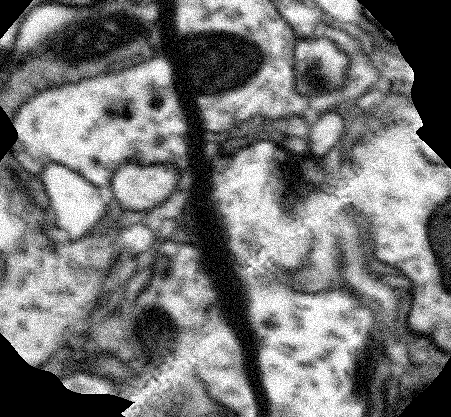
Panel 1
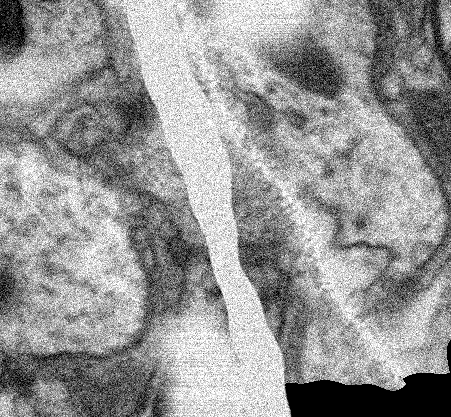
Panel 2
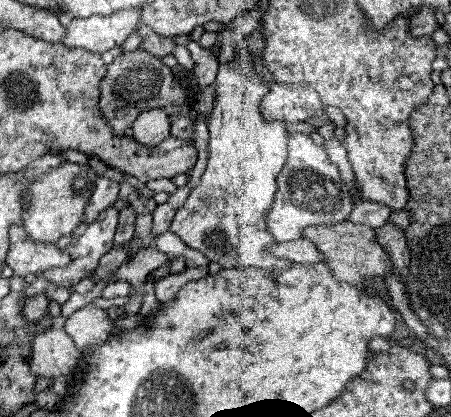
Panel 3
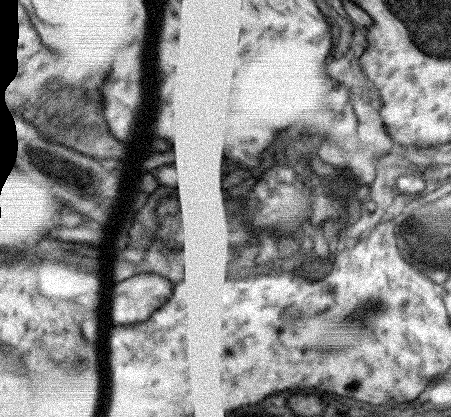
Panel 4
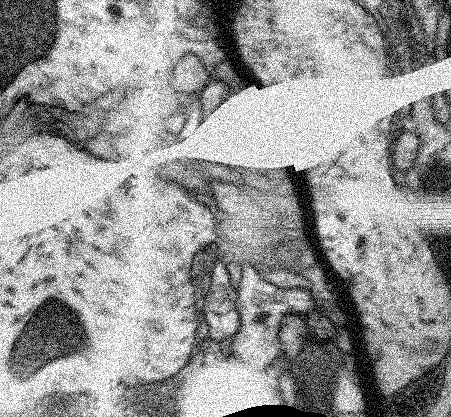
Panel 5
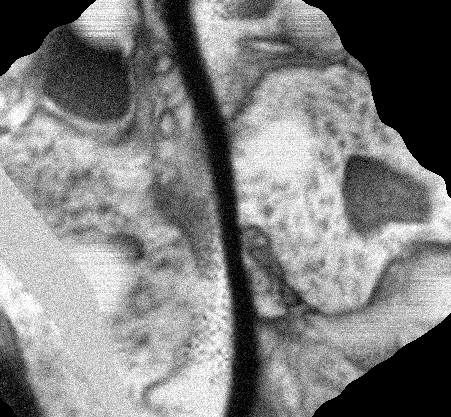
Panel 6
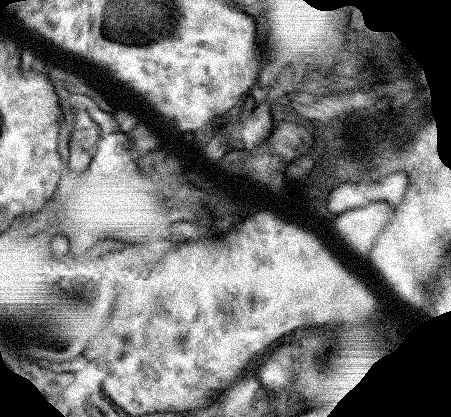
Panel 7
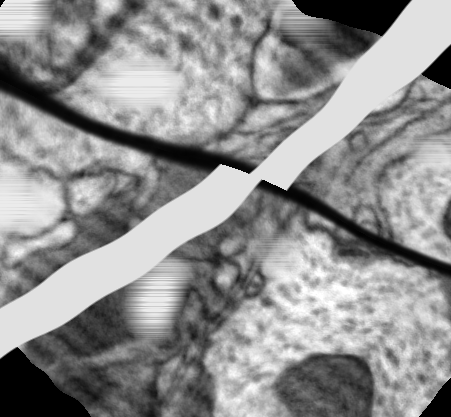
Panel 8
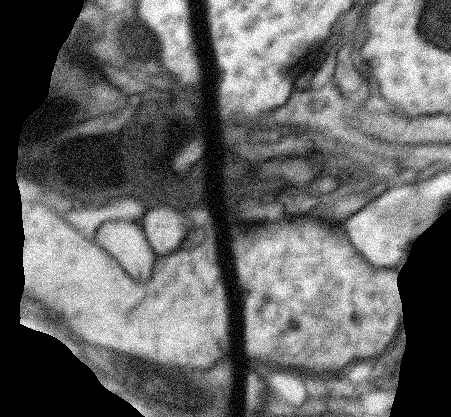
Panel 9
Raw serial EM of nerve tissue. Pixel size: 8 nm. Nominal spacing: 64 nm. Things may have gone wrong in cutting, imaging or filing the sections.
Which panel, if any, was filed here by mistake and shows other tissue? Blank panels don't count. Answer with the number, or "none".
3

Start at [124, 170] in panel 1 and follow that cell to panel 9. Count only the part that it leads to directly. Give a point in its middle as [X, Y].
[164, 229]

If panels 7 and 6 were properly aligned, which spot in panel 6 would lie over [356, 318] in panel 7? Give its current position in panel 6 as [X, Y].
[27, 388]

